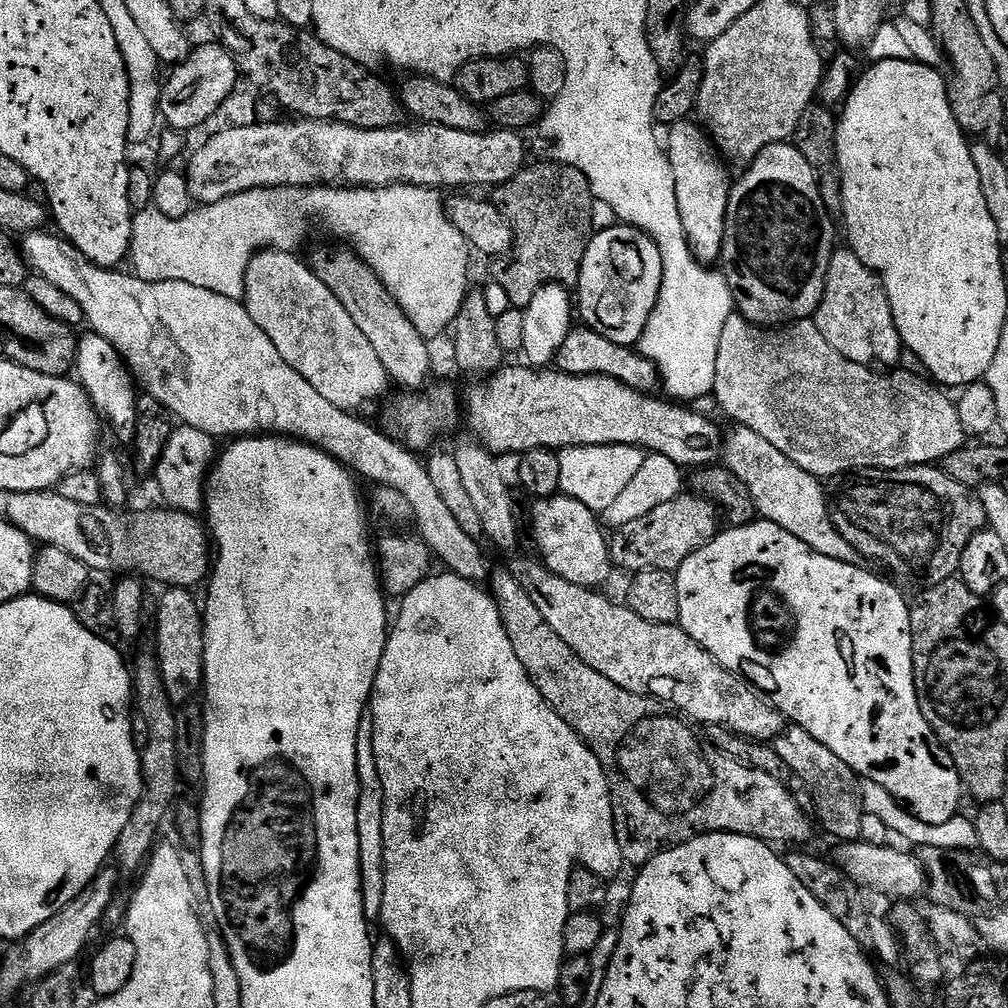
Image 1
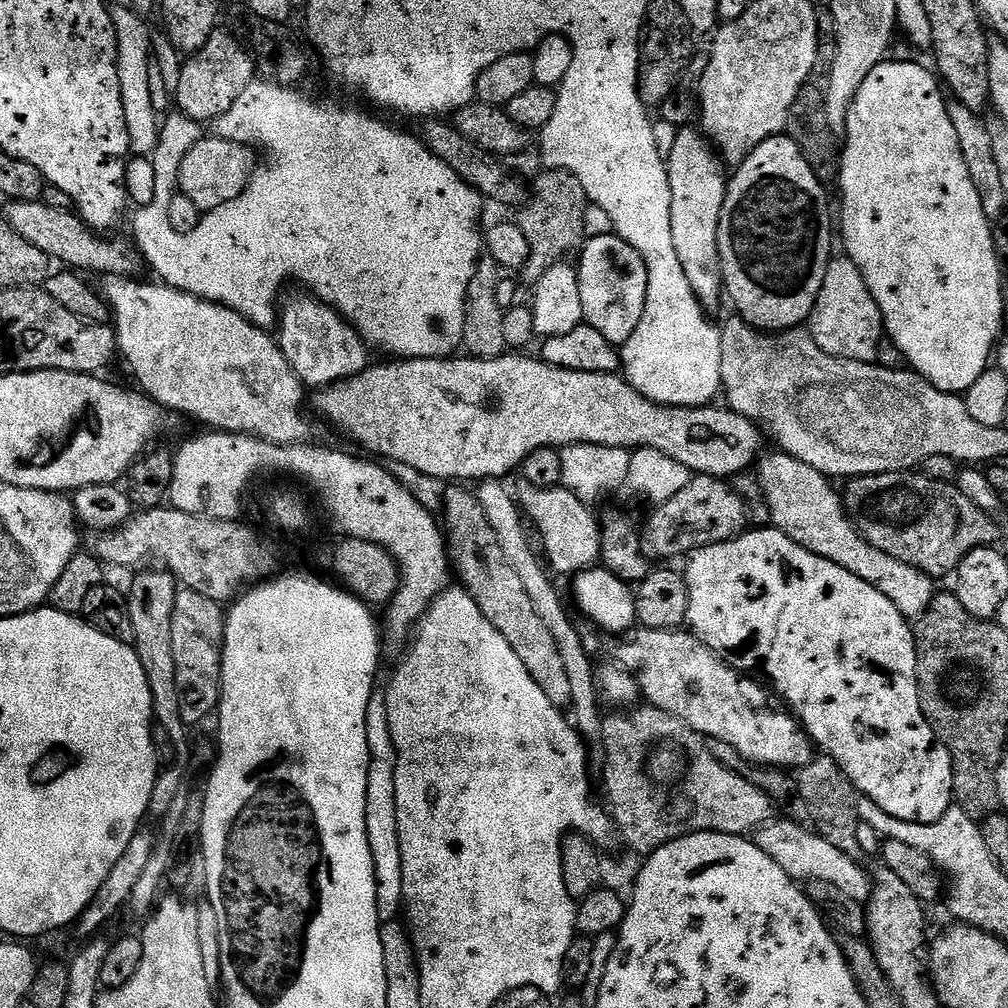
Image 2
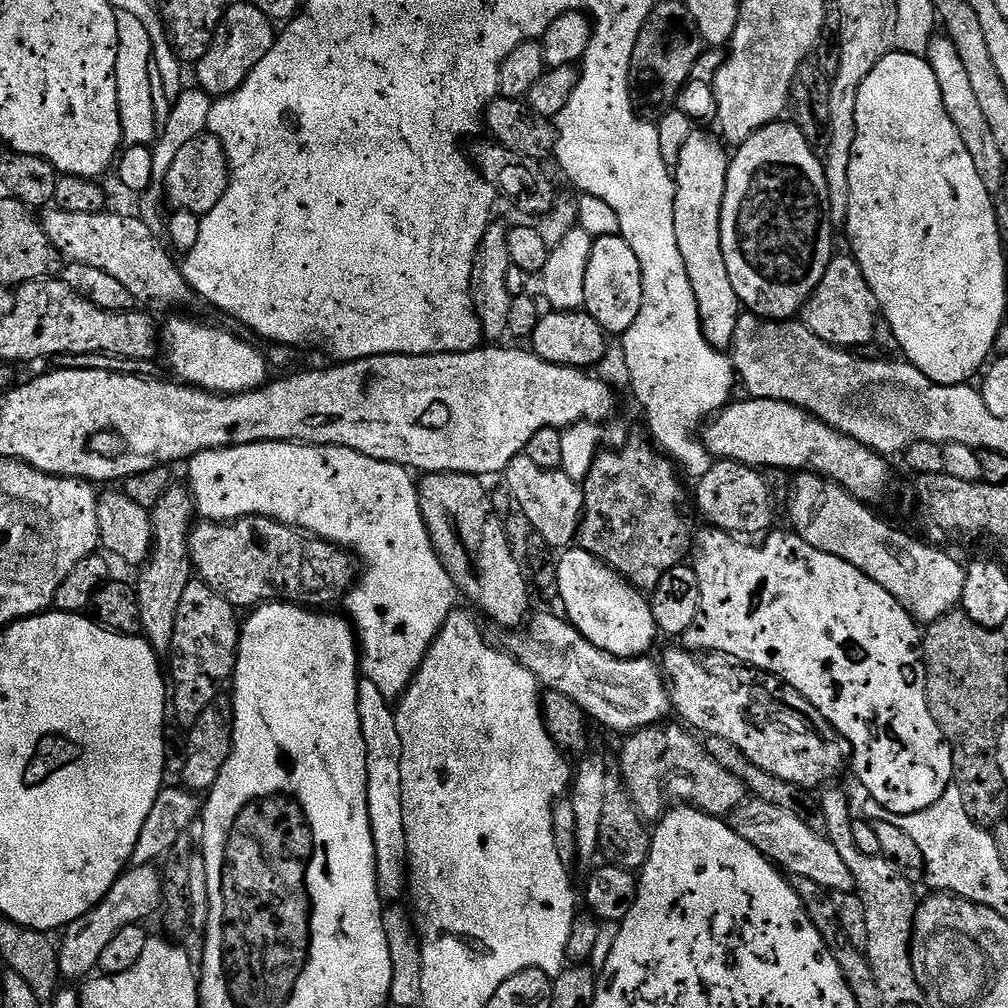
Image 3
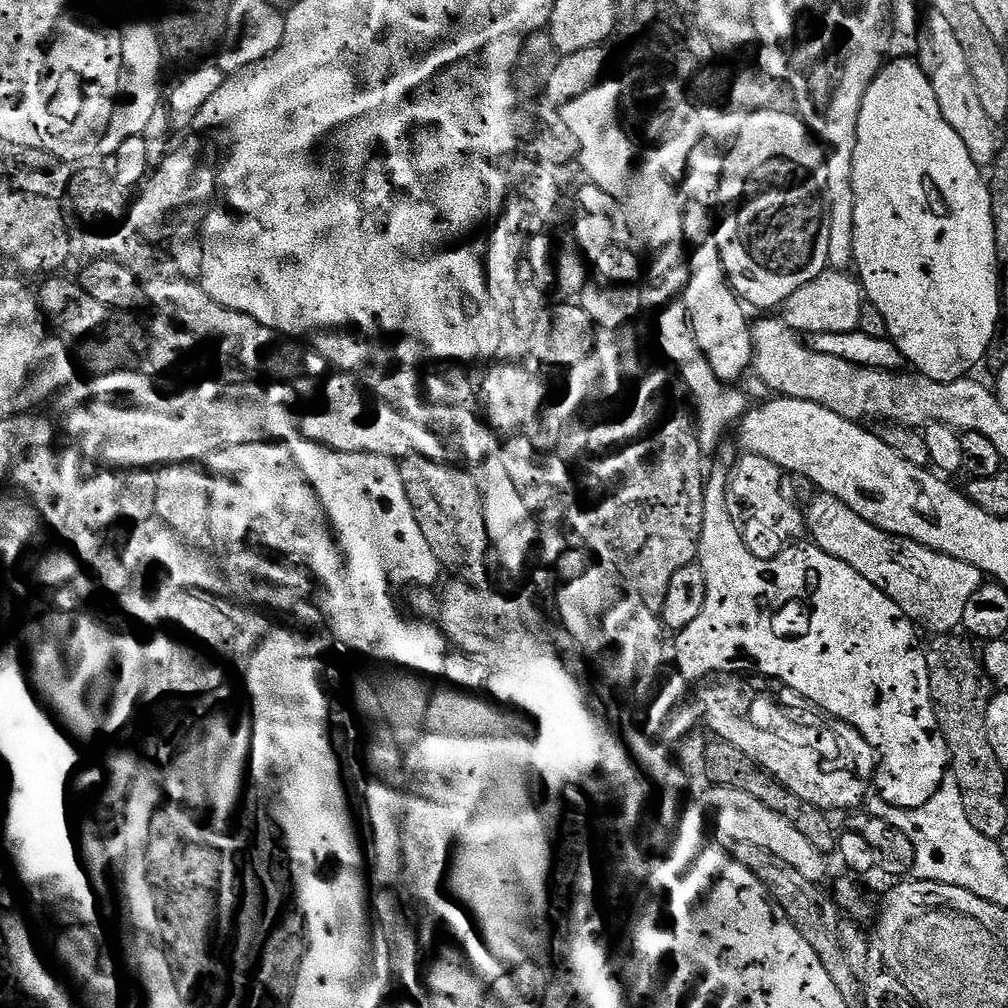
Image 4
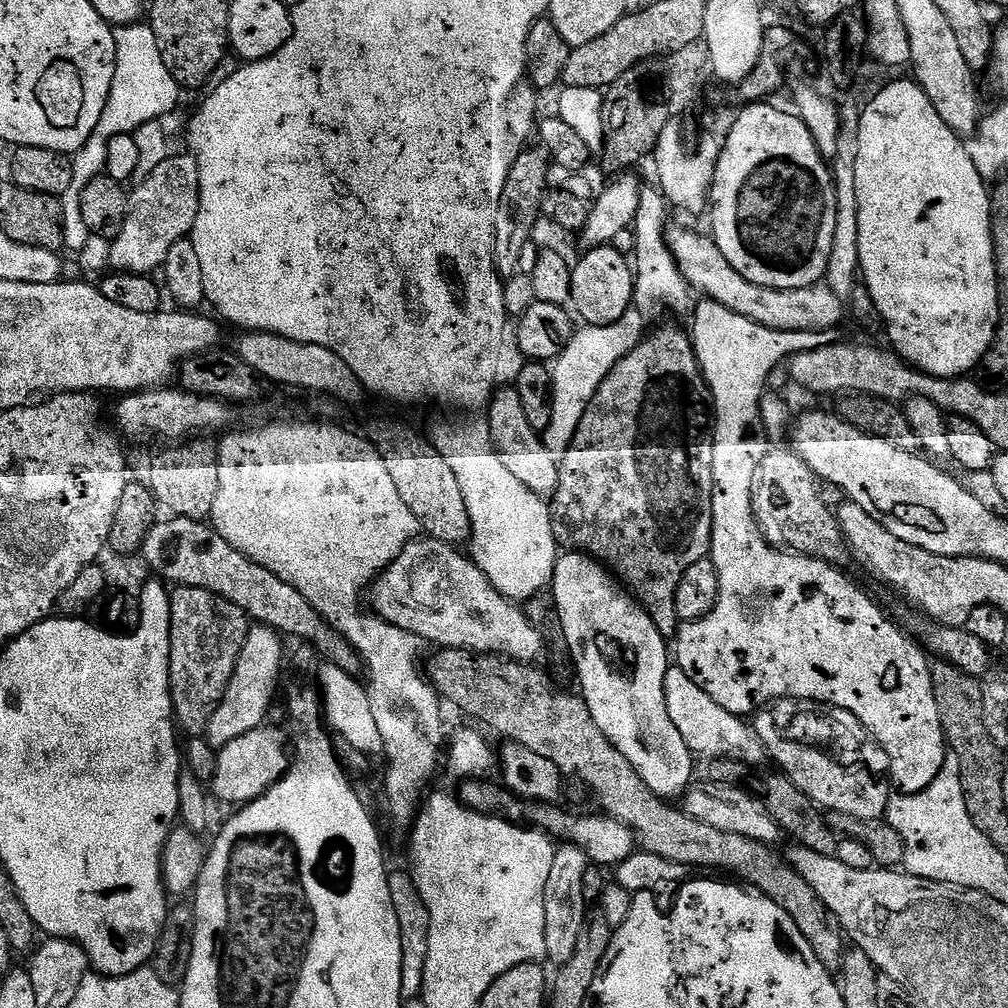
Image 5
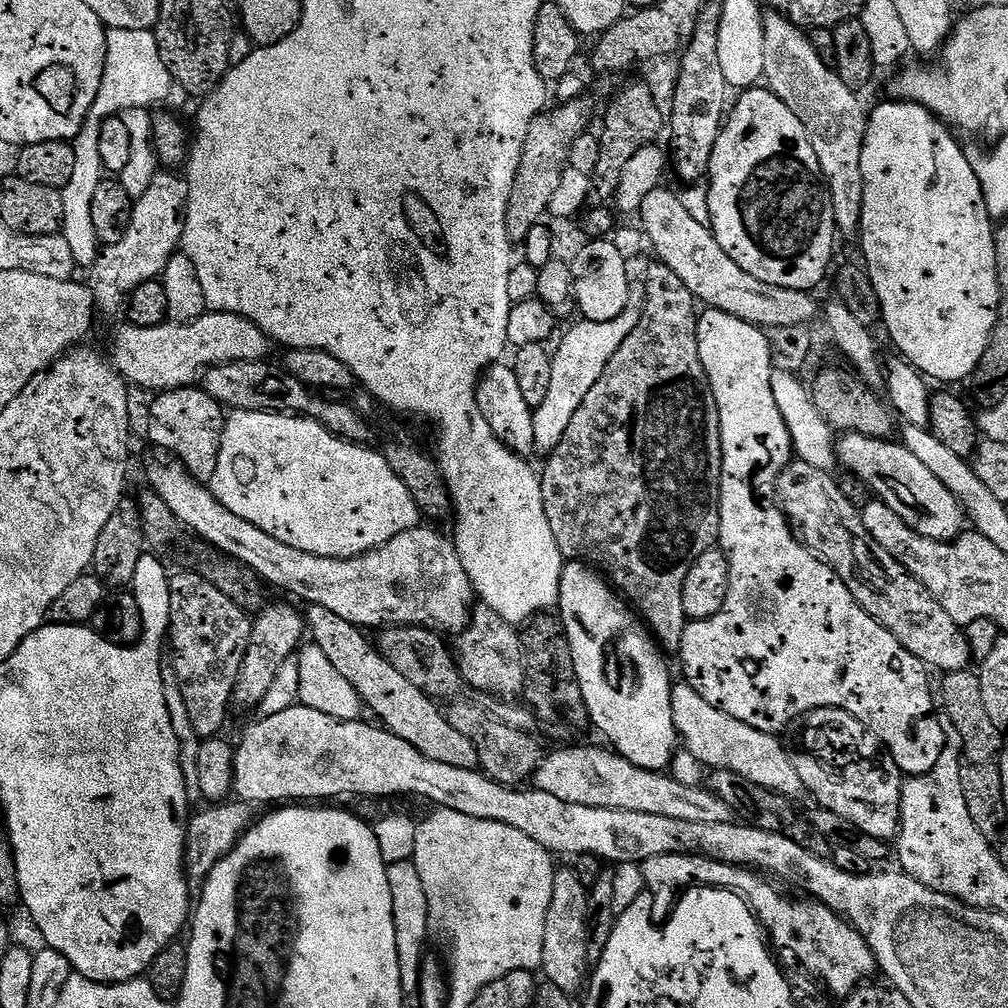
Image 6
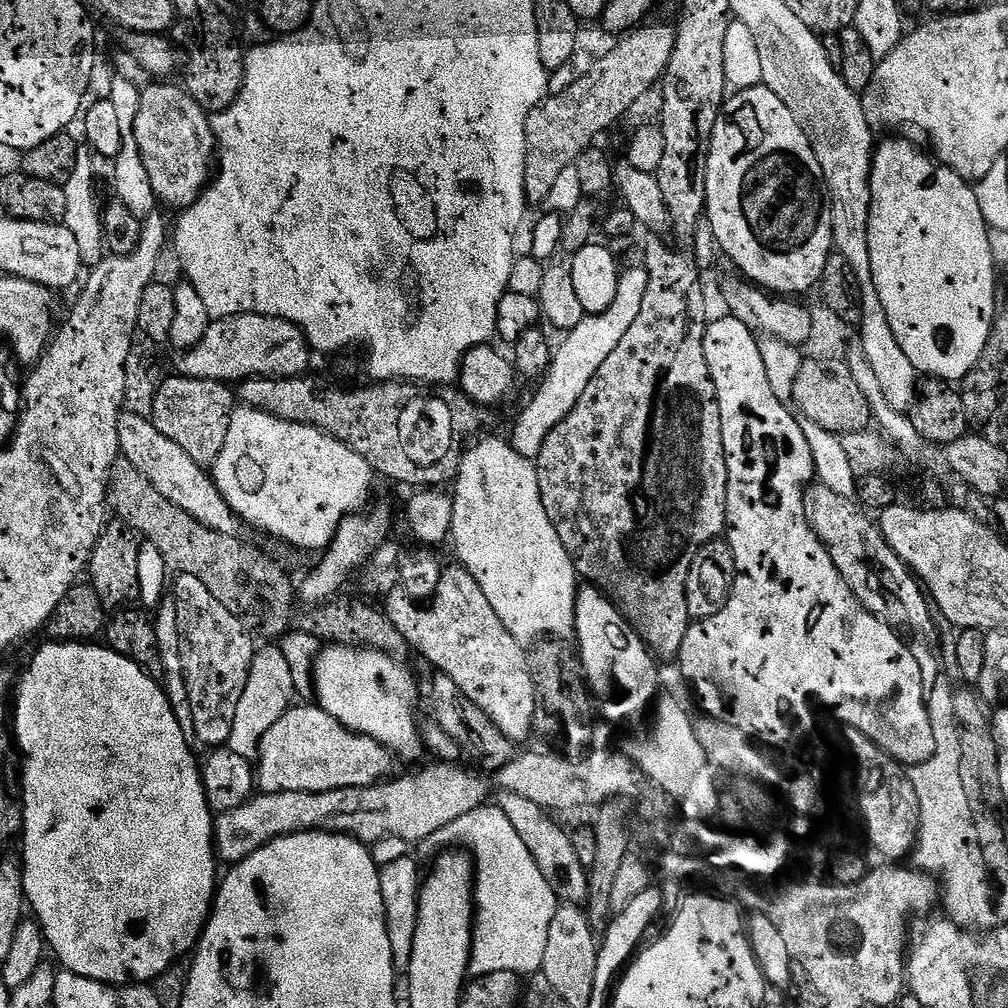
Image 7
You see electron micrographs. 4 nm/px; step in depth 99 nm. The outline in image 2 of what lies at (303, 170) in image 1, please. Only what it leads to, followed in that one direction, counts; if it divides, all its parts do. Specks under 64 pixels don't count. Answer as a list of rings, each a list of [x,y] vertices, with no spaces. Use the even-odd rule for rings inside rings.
[[[215,134],[205,135],[182,161],[179,191],[190,198],[201,213],[209,212],[238,198],[238,194],[246,190],[257,163],[257,153],[249,145],[236,140],[223,140]]]

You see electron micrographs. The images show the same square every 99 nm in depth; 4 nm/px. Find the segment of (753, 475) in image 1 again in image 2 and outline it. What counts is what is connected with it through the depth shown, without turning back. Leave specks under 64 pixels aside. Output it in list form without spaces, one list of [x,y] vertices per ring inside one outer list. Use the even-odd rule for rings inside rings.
[[[775,450],[758,460],[758,483],[763,499],[768,499],[771,523],[785,532],[794,542],[806,550],[850,570],[858,578],[873,584],[898,606],[898,610],[909,618],[919,618],[932,605],[938,594],[937,581],[927,572],[907,564],[873,544],[854,523],[845,501],[832,489],[833,481],[814,466],[795,460],[783,450]]]

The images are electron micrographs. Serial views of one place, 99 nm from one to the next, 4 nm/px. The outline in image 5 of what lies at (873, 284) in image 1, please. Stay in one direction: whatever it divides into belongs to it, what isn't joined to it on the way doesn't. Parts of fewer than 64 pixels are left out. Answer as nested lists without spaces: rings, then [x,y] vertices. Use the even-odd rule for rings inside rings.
[[[675,226],[669,227],[666,235],[668,249],[693,293],[701,292],[701,297],[718,302],[726,306],[726,310],[734,310],[734,314],[742,314],[742,318],[750,318],[750,322],[758,322],[758,326],[766,326],[770,330],[830,332],[841,327],[840,319],[844,314],[846,316],[846,304],[838,298],[838,294],[834,294],[834,290],[828,288],[827,284],[821,282],[794,290],[763,288],[742,278],[742,274],[738,274],[738,270],[734,270],[734,266],[726,262],[722,250],[718,250],[711,235],[699,236],[688,228]]]

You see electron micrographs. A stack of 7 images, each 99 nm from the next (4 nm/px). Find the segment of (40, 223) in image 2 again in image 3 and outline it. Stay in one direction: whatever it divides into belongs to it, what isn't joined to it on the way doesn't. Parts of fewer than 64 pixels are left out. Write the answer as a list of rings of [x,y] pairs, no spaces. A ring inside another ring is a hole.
[[[57,207],[48,211],[42,216],[44,233],[65,261],[94,266],[113,275],[118,278],[118,282],[122,282],[122,286],[126,286],[126,290],[130,290],[137,302],[149,300],[150,303],[161,304],[164,308],[180,310],[183,309],[180,308],[183,304],[194,300],[194,293],[186,282],[183,267],[175,260],[177,257],[139,215],[119,216],[111,210],[74,214],[70,210]]]

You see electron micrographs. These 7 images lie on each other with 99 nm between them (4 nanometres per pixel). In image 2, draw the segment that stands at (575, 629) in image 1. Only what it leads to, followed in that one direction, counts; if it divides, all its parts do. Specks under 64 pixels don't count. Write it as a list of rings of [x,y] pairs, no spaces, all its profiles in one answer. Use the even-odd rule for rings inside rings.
[[[645,627],[639,631],[633,631],[624,638],[629,640],[624,640],[617,646],[615,659],[635,676],[649,705],[674,714],[705,738],[721,740],[734,746],[737,757],[744,759],[745,756],[746,759],[753,760],[753,765],[756,766],[767,766],[773,770],[796,770],[813,755],[813,741],[795,715],[783,707],[775,708],[770,701],[763,700],[760,696],[752,700],[752,688],[740,681],[741,673],[727,659],[721,658],[696,639],[691,631]]]

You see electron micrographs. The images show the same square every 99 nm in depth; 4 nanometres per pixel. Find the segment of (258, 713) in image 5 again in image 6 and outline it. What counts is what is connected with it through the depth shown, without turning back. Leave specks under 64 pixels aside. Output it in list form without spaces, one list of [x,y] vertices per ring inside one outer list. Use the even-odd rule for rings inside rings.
[[[271,604],[265,607],[262,615],[253,621],[251,637],[248,639],[247,652],[243,656],[243,668],[239,672],[239,682],[235,686],[233,703],[239,708],[259,707],[264,696],[277,680],[278,670],[285,660],[296,654],[306,634],[303,613],[290,604]]]

